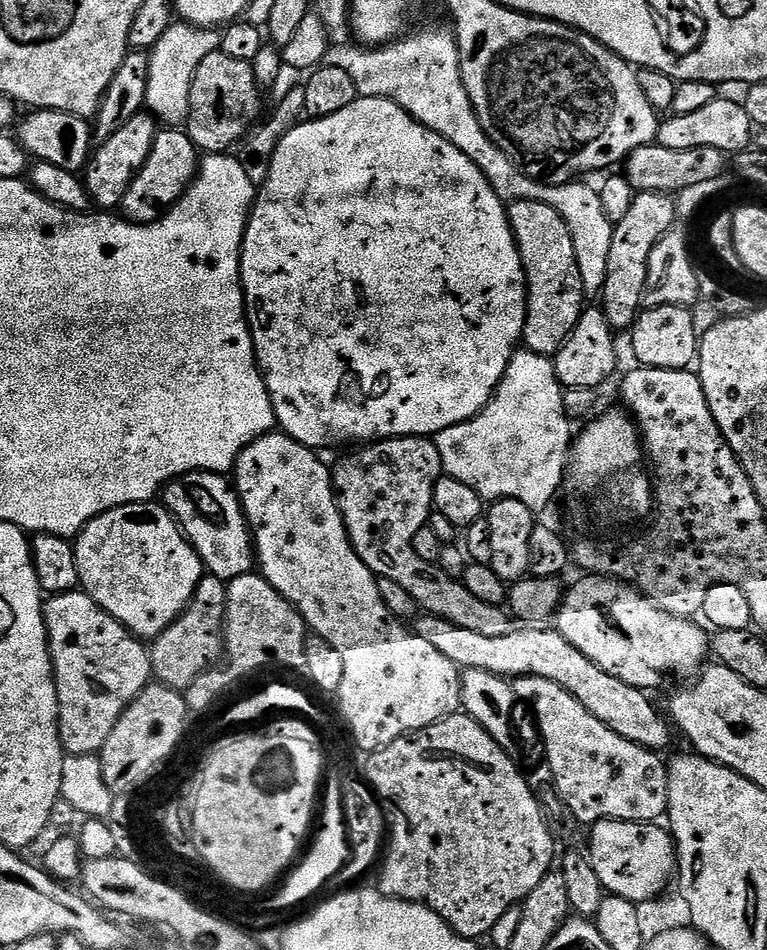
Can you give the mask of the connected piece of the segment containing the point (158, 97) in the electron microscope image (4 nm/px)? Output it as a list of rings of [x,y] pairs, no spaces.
[[[174,22],[147,53],[147,70],[144,81],[144,103],[147,111],[168,126],[181,125],[188,114],[189,86],[192,76],[202,58],[217,51],[217,35],[197,28],[195,25]]]

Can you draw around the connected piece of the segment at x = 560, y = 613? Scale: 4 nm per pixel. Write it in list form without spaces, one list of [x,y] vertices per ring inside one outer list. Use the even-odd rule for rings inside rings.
[[[591,574],[580,579],[584,580],[578,581],[565,594],[564,601],[556,612],[554,631],[578,654],[606,674],[610,674],[615,680],[621,680],[629,688],[637,690],[652,688],[659,676],[668,676],[671,672],[684,672],[691,664],[698,663],[706,656],[702,647],[702,630],[691,619],[661,612],[656,605],[649,603],[634,588],[621,581]]]

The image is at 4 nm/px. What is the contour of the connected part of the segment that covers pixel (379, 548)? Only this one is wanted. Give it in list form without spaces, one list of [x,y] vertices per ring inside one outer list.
[[[394,436],[390,440],[378,440],[357,447],[353,456],[340,460],[331,469],[332,491],[336,496],[336,506],[344,521],[344,529],[348,532],[348,541],[356,551],[358,558],[371,570],[373,577],[385,576],[392,584],[397,584],[414,603],[421,613],[437,616],[439,620],[453,624],[462,630],[468,630],[482,636],[499,636],[500,608],[495,604],[487,604],[468,593],[463,583],[445,578],[429,561],[418,558],[406,546],[406,534],[411,534],[417,528],[427,525],[428,515],[433,511],[432,464],[436,460],[436,450],[433,441],[419,436]]]

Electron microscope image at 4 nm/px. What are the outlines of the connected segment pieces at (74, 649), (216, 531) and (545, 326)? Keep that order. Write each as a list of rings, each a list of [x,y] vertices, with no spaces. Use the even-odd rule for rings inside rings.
[[[73,590],[62,592],[51,597],[52,600],[43,605],[42,613],[44,615],[44,631],[48,639],[48,659],[50,661],[50,680],[54,685],[54,696],[56,692],[56,732],[60,735],[60,744],[65,748],[64,752],[69,756],[87,757],[95,753],[103,743],[106,733],[116,724],[117,717],[131,703],[136,693],[143,689],[150,680],[150,669],[148,667],[148,654],[143,644],[132,633],[128,632],[115,620],[110,614],[106,614],[90,599],[88,593],[83,590]]]
[[[188,472],[185,476],[178,476],[164,485],[162,504],[205,569],[227,582],[253,571],[254,545],[248,521],[240,509],[240,499],[233,485],[224,479],[218,472]]]
[[[512,200],[506,213],[512,237],[516,240],[520,265],[524,267],[526,307],[522,344],[527,351],[552,358],[564,345],[582,311],[582,280],[576,270],[572,239],[566,222],[562,222],[558,210],[549,204],[537,200]]]

